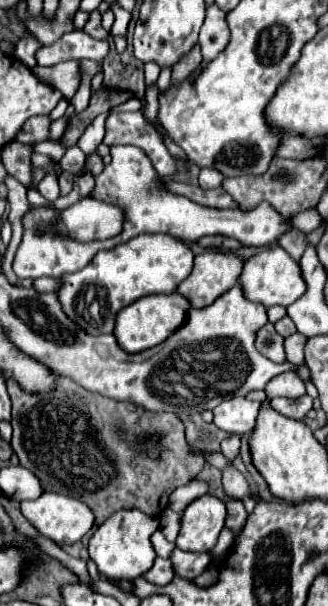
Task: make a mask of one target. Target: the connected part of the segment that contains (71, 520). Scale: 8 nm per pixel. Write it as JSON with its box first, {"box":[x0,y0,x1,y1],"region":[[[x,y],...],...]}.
{"box":[21,493,93,543],"region":[[[59,493],[23,501],[21,511],[43,537],[55,543],[77,543],[93,527],[91,509],[79,499]]]}

